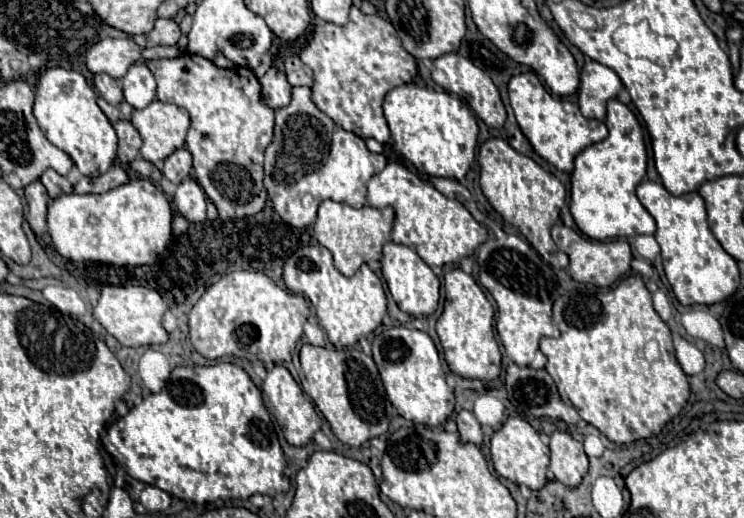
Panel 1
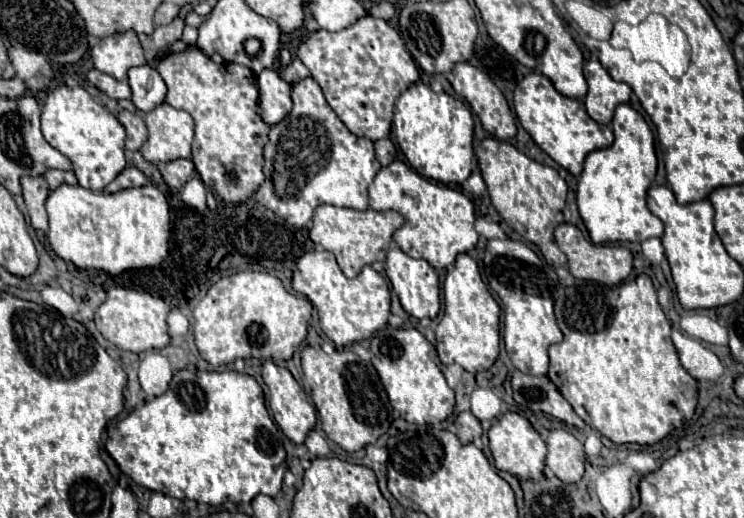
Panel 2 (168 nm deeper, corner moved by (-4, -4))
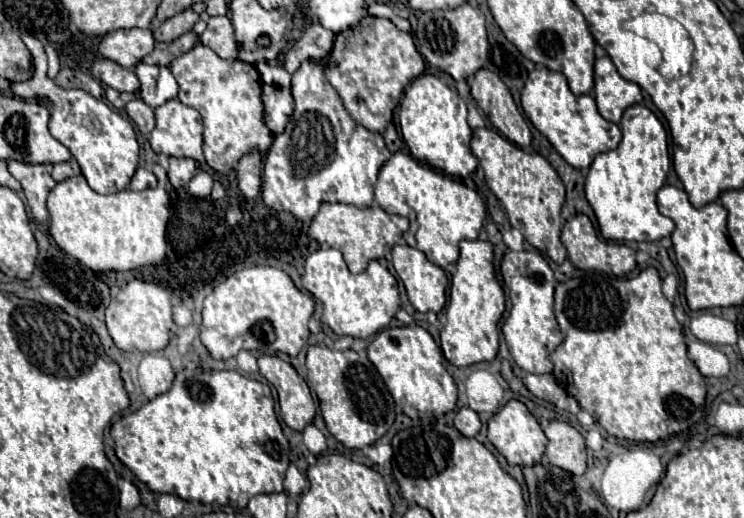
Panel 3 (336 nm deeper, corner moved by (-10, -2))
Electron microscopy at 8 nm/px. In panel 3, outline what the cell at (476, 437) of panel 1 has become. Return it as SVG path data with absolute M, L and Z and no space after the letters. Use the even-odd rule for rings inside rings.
M462 407L456 417L454 417L454 427L464 435L464 437L474 437L478 431L480 431L480 419L478 415L468 409L468 407Z

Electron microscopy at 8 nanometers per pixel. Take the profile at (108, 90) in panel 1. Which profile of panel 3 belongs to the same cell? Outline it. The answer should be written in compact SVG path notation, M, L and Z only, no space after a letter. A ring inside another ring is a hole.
M100 59L92 67L92 75L102 81L104 85L116 91L130 91L136 93L140 89L140 81L132 69L124 69L110 59Z

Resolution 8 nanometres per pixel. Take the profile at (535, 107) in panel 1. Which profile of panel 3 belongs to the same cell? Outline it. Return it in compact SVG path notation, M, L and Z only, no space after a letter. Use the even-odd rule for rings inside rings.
M534 69L522 89L522 109L532 121L532 125L554 145L554 149L576 169L590 167L598 153L616 149L622 133L616 123L606 121L598 109L592 95L574 95L568 89L566 77L548 69Z

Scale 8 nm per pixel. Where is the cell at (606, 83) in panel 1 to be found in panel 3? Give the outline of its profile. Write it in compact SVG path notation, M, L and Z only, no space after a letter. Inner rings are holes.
M610 57L596 59L594 81L594 97L598 103L598 111L606 121L618 123L624 109L642 101L642 89L636 83L620 77Z

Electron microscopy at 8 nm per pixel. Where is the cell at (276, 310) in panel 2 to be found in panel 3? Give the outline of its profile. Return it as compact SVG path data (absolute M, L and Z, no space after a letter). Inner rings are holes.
M268 265L248 267L216 285L204 299L200 339L214 359L236 357L242 349L296 357L310 337L308 319L312 313L314 299L296 289L284 271Z

